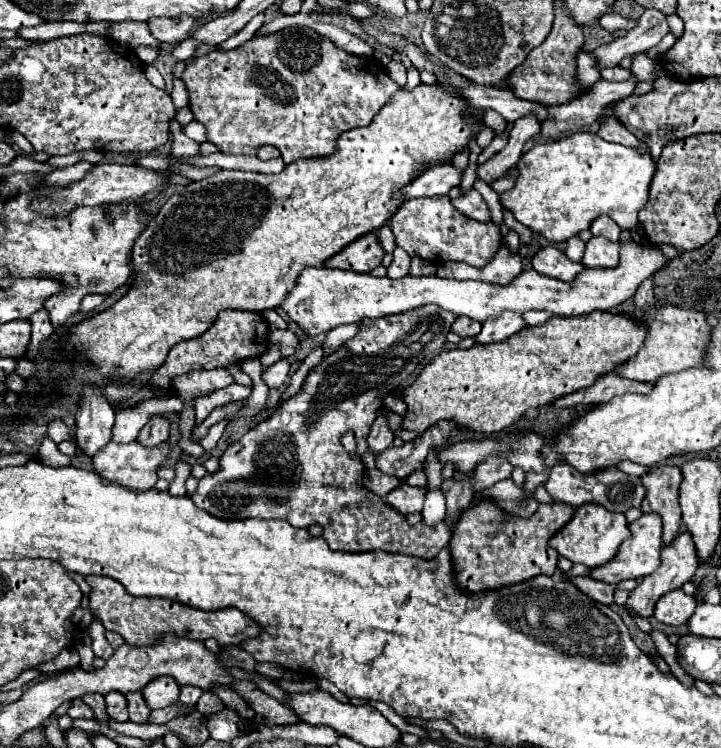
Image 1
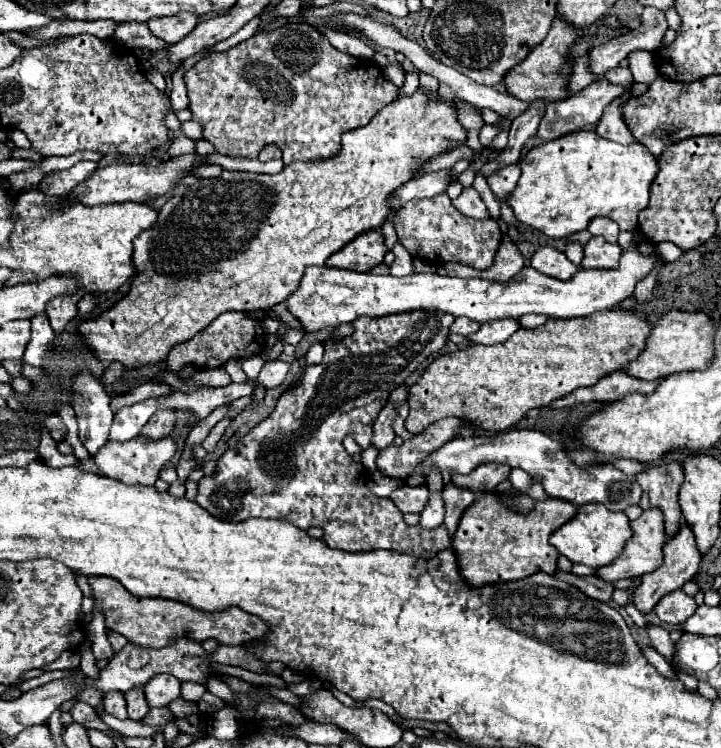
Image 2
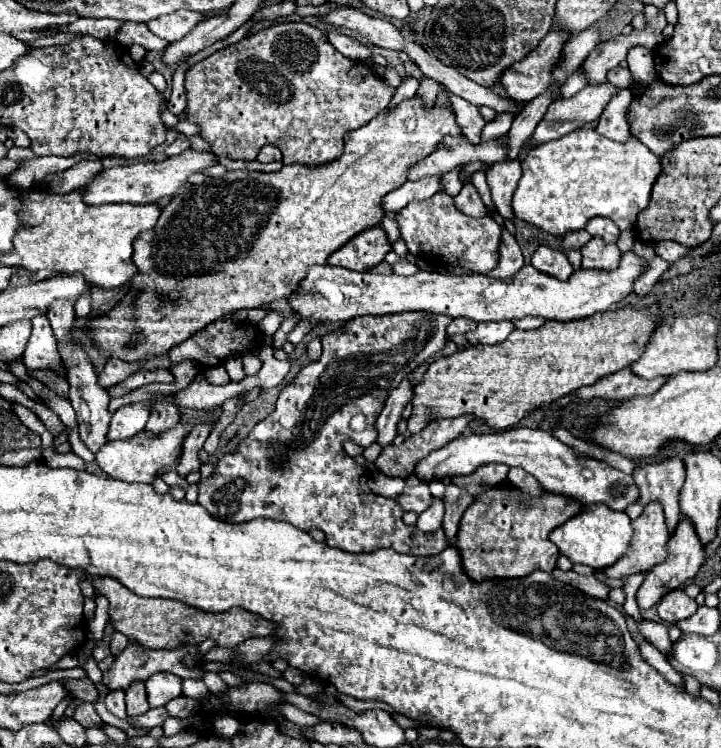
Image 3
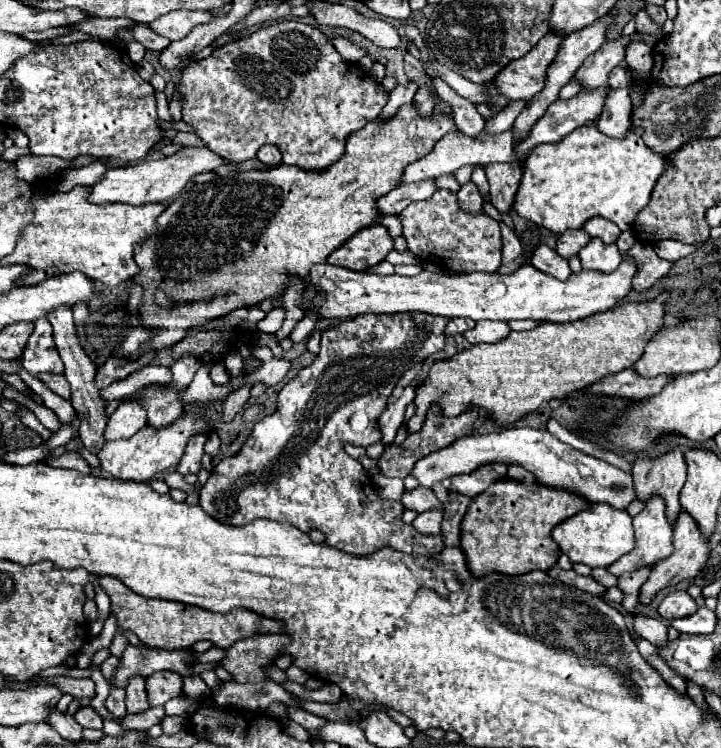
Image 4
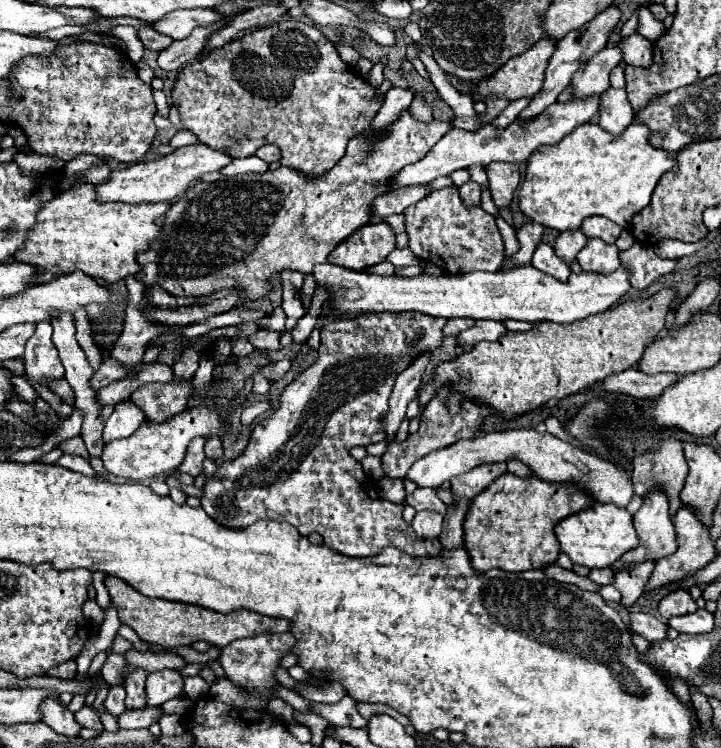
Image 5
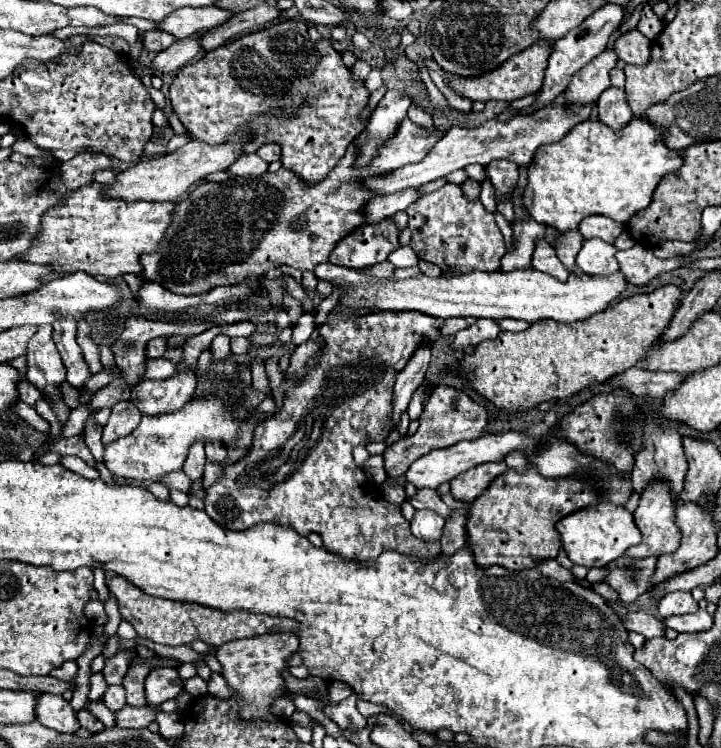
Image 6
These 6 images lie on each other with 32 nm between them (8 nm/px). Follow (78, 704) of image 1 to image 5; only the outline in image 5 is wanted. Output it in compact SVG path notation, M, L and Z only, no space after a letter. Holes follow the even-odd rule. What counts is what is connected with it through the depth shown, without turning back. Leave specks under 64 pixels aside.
M84 706L84 708L80 708L76 714L74 714L74 718L76 718L76 722L82 726L82 728L94 728L94 730L98 730L98 732L102 732L104 728L102 728L102 722L100 722L100 716L94 712L94 708L90 708L90 706Z

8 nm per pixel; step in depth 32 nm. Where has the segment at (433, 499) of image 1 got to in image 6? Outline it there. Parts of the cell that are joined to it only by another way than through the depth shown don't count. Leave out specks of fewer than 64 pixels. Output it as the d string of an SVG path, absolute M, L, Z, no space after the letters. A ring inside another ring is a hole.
M418 510L410 522L412 534L420 540L438 540L444 528L444 518L432 510Z

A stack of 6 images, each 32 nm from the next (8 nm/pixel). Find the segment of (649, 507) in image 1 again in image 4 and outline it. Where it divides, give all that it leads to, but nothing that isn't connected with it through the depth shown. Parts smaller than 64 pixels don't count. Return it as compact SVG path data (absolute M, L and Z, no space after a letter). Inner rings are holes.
M678 448L658 458L638 458L632 468L634 488L642 502L662 496L666 504L666 518L674 526L680 514L678 494L686 482L686 462Z

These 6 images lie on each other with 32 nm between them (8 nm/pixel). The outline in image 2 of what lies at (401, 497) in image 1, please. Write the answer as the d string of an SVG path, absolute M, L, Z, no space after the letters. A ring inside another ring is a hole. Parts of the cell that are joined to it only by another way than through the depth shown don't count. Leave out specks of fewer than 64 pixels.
M404 484L402 488L394 490L388 498L398 506L400 512L422 512L424 506L426 506L426 500L428 500L428 488L426 486L408 486Z

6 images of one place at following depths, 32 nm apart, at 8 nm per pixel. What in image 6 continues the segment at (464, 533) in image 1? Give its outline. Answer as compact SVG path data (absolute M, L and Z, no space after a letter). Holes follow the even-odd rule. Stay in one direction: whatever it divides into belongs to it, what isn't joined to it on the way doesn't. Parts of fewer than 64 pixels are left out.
M528 466L526 474L506 470L498 476L490 488L478 500L472 502L466 522L468 546L474 552L478 568L502 566L508 570L534 568L538 562L554 560L560 550L560 538L556 522L570 512L600 502L600 496L592 484L578 478L548 480L538 476L534 466Z

